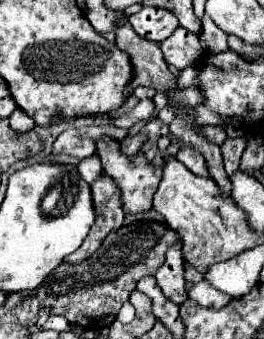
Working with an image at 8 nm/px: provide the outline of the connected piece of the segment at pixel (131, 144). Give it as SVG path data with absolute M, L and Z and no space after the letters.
M138 133L138 135L134 135L134 137L126 137L126 139L120 143L120 149L122 149L122 153L126 153L128 157L134 157L134 155L140 151L140 147L142 147L144 141L146 141L146 137L144 137L142 133Z

